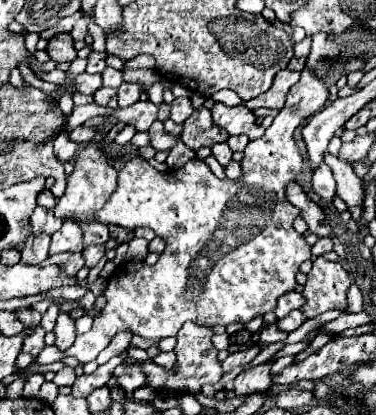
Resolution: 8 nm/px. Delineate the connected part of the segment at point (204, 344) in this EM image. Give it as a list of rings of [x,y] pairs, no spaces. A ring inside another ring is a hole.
[[[187,322],[183,324],[183,328],[177,332],[177,346],[175,346],[175,354],[177,354],[177,362],[175,362],[175,368],[173,370],[167,370],[159,364],[155,364],[153,360],[145,360],[145,362],[139,362],[135,358],[127,358],[123,362],[123,366],[139,366],[145,376],[147,376],[147,386],[151,386],[157,394],[161,396],[183,396],[183,394],[191,394],[191,396],[197,396],[201,394],[201,386],[203,384],[217,384],[223,376],[223,370],[221,370],[221,362],[217,358],[219,350],[213,346],[211,338],[215,336],[213,328],[207,328],[207,326],[199,326],[195,322]]]

